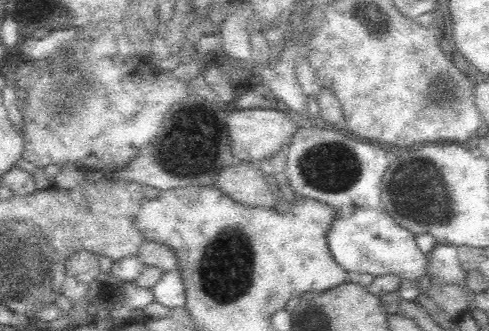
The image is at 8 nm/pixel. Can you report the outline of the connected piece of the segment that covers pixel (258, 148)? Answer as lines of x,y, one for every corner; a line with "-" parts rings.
250,108
250,110
236,110
228,114
226,128
230,138
230,150
234,156
234,164
240,162
252,162
262,160
274,152
278,152
282,146
286,146
286,138
290,138
298,130
298,116
286,114
276,108

